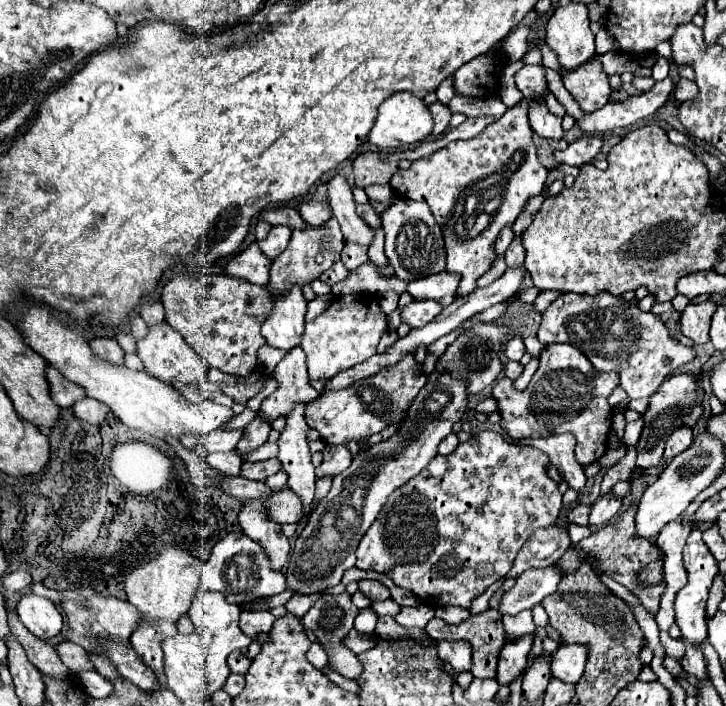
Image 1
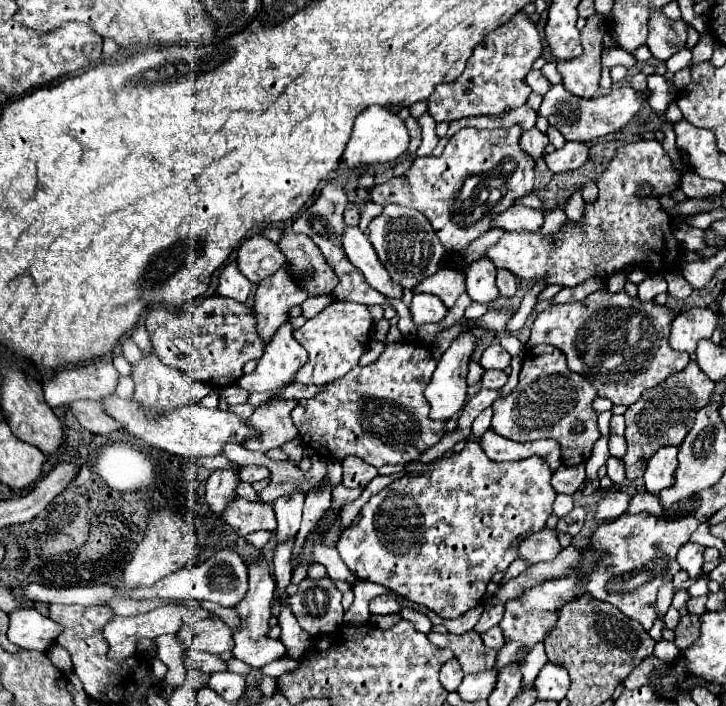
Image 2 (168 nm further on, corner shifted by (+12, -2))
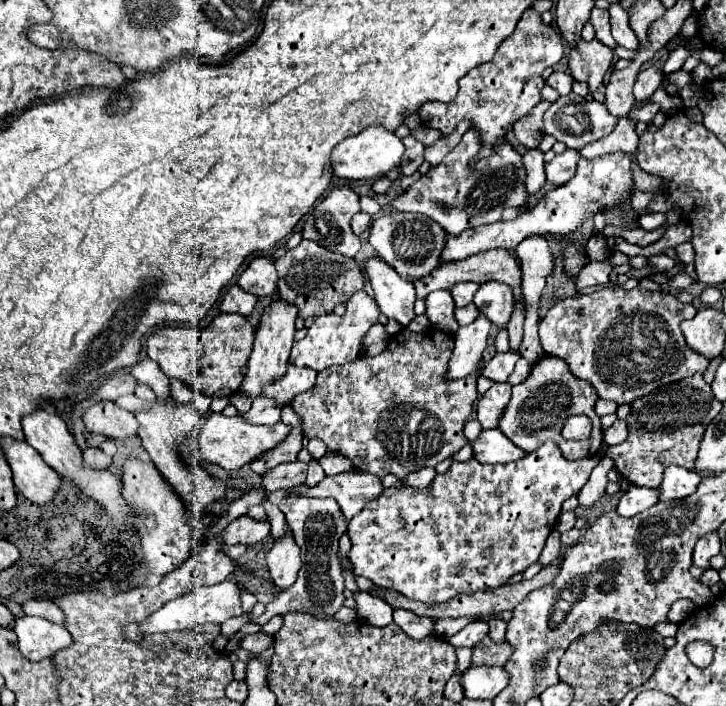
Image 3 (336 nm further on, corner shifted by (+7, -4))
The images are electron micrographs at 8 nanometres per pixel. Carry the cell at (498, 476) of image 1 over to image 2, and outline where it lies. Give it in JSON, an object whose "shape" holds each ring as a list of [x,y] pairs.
{"shape":[[[468,441],[460,453],[448,459],[436,459],[426,471],[404,475],[372,495],[352,525],[342,533],[338,553],[358,579],[394,589],[406,599],[436,611],[442,619],[458,619],[480,603],[492,575],[506,571],[518,557],[518,541],[546,525],[556,499],[550,477],[552,473],[540,457],[496,463],[486,457],[478,441]]]}

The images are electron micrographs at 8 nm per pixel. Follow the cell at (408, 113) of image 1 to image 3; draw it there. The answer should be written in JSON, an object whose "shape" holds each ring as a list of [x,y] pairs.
{"shape":[[[367,127],[359,135],[347,137],[333,149],[333,153],[331,153],[333,175],[339,179],[373,181],[373,179],[387,175],[391,169],[395,169],[401,163],[403,153],[405,153],[405,147],[395,133],[385,131],[383,127]]]}

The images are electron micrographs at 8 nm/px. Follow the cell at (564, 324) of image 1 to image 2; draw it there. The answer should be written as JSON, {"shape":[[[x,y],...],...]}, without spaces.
{"shape":[[[624,291],[622,293],[592,293],[588,295],[584,301],[578,303],[564,303],[564,305],[550,305],[546,311],[542,311],[532,329],[530,329],[530,339],[528,339],[528,347],[536,347],[542,343],[554,345],[556,349],[560,349],[566,359],[568,359],[568,367],[574,373],[584,375],[596,389],[600,397],[610,399],[614,405],[632,405],[634,401],[640,399],[642,391],[656,387],[660,381],[664,381],[664,377],[684,369],[690,361],[688,353],[680,353],[674,351],[668,345],[668,333],[670,333],[670,321],[672,321],[672,313],[668,311],[668,307],[658,307],[654,305],[654,301],[642,303],[640,299],[630,299]]]}

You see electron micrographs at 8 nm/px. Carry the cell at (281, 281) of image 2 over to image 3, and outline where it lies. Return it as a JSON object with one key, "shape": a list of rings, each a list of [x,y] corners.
{"shape":[[[275,301],[271,303],[271,307],[265,311],[261,325],[255,333],[255,343],[253,343],[253,351],[251,357],[247,361],[247,371],[245,371],[245,379],[239,387],[239,391],[243,391],[247,397],[255,399],[263,395],[263,387],[277,381],[279,377],[285,375],[287,371],[287,361],[289,361],[289,351],[293,345],[293,333],[295,333],[295,317],[297,317],[297,309],[289,307],[287,303]]]}

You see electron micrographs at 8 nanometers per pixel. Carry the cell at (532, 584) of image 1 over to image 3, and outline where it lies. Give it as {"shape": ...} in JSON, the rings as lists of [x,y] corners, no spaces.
{"shape":[[[473,621],[465,629],[461,629],[457,635],[453,635],[449,643],[453,647],[475,647],[487,633],[489,633],[489,627],[485,621]]]}

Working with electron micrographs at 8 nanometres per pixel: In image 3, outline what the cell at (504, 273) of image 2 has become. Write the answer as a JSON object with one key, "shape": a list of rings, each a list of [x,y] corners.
{"shape":[[[519,303],[515,305],[513,319],[511,319],[509,325],[507,325],[507,333],[509,333],[511,351],[513,351],[513,353],[519,353],[519,347],[521,347],[521,341],[523,341],[523,313],[521,313]]]}

